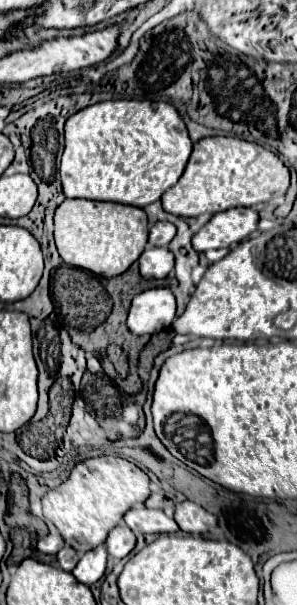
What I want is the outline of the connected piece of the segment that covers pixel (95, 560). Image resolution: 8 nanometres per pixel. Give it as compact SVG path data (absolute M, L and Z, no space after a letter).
M97 546L95 550L87 552L79 560L79 564L73 570L73 576L79 582L91 586L105 574L105 564L107 564L107 550L105 550L105 546Z

